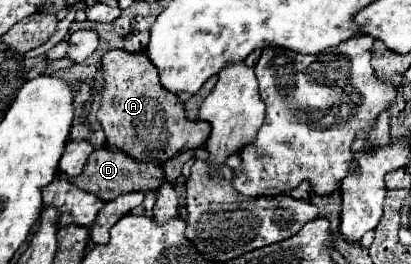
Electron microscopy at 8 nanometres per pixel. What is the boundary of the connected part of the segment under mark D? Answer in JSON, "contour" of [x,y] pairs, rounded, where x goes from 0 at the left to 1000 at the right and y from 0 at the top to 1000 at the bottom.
{"contour":[[[258,557],[258,564],[238,564],[219,587],[219,602],[209,610],[209,633],[195,663],[185,670],[170,670],[170,663],[156,663],[151,648],[136,655],[136,670],[156,670],[156,678],[170,678],[170,693],[180,693],[185,708],[204,716],[204,723],[219,723],[229,739],[238,739],[243,754],[253,761],[273,761],[282,754],[287,739],[297,731],[316,731],[316,723],[380,723],[389,708],[389,693],[399,686],[399,655],[389,640],[384,617],[350,617],[350,610],[331,610],[321,602],[316,587],[307,587],[302,572],[292,564],[273,564],[273,557]]]}

